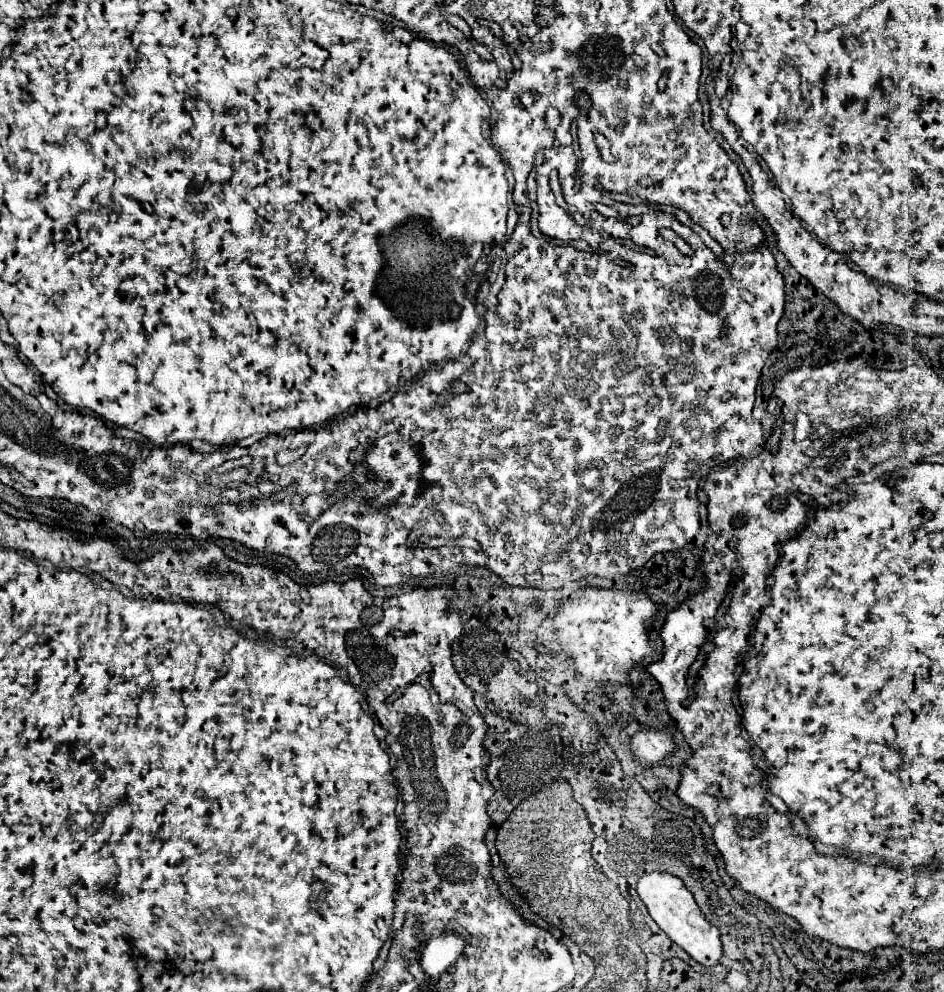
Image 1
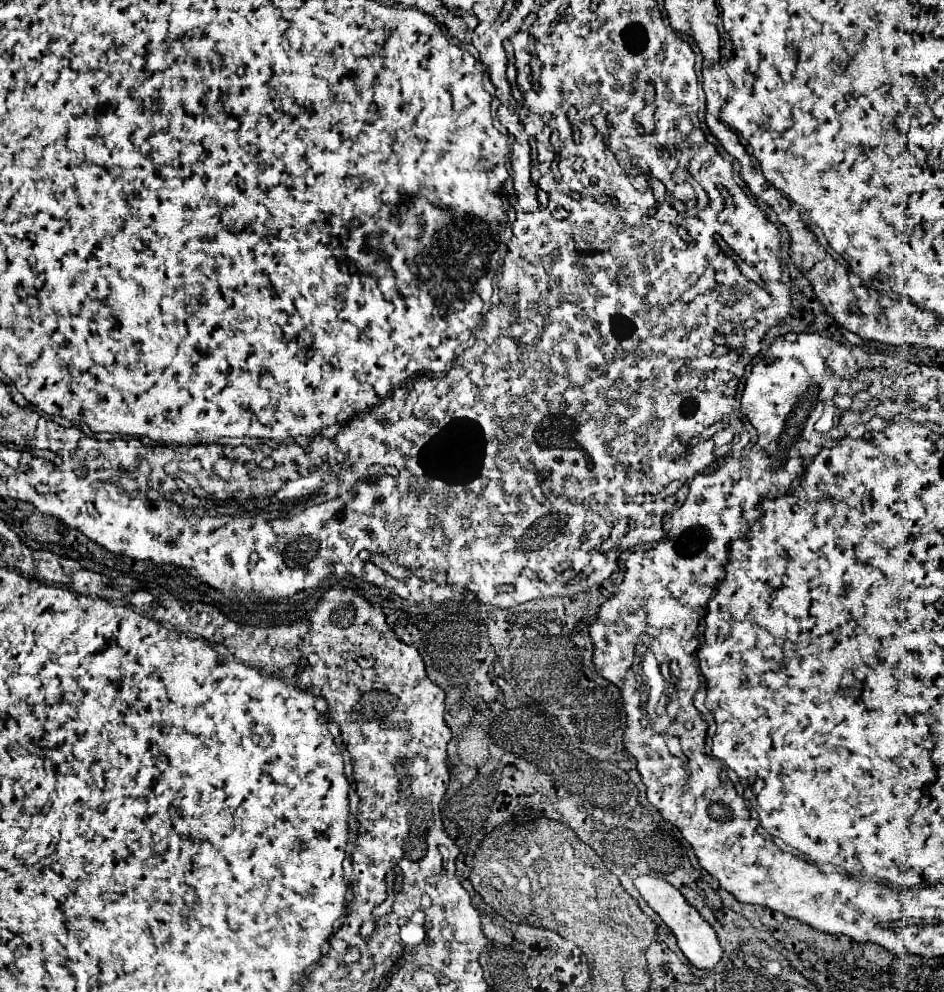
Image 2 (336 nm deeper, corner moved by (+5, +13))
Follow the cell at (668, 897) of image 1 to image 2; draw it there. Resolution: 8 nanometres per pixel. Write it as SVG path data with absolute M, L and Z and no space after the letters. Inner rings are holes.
M640 875L634 881L636 889L644 897L644 901L660 915L660 919L670 927L674 933L680 951L686 955L686 959L696 967L696 969L712 969L720 959L722 959L722 947L718 943L718 937L714 929L700 917L700 913L682 897L676 887L672 887L668 881L660 877L650 877L650 875Z

